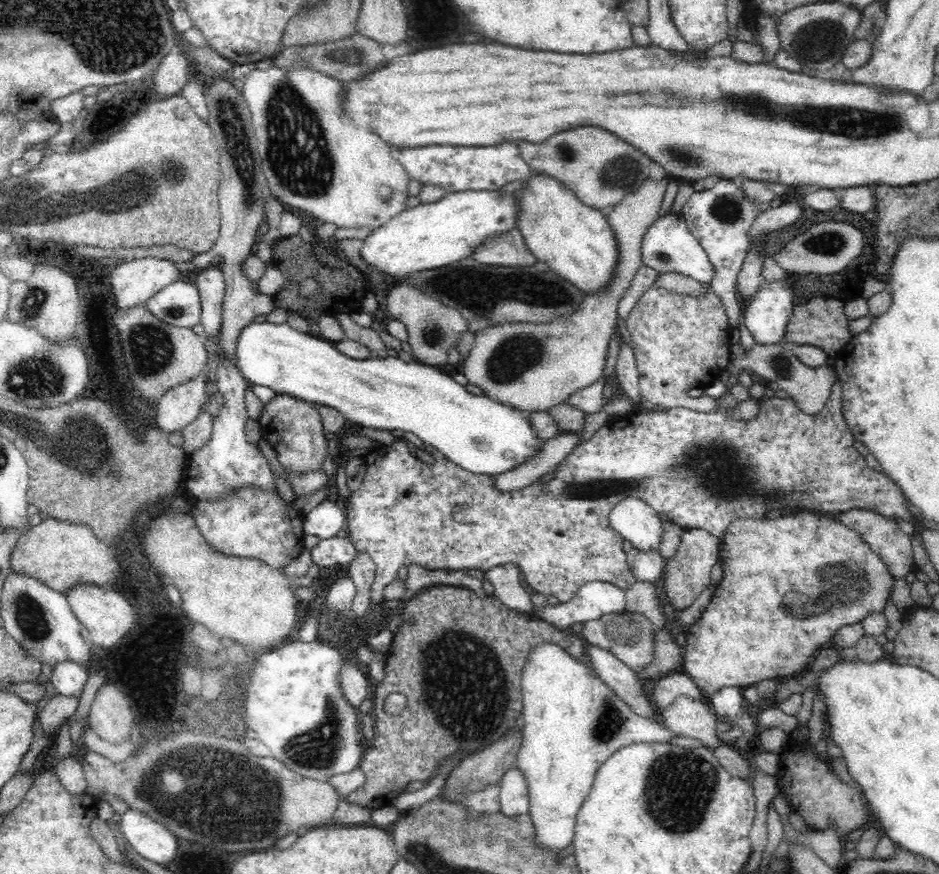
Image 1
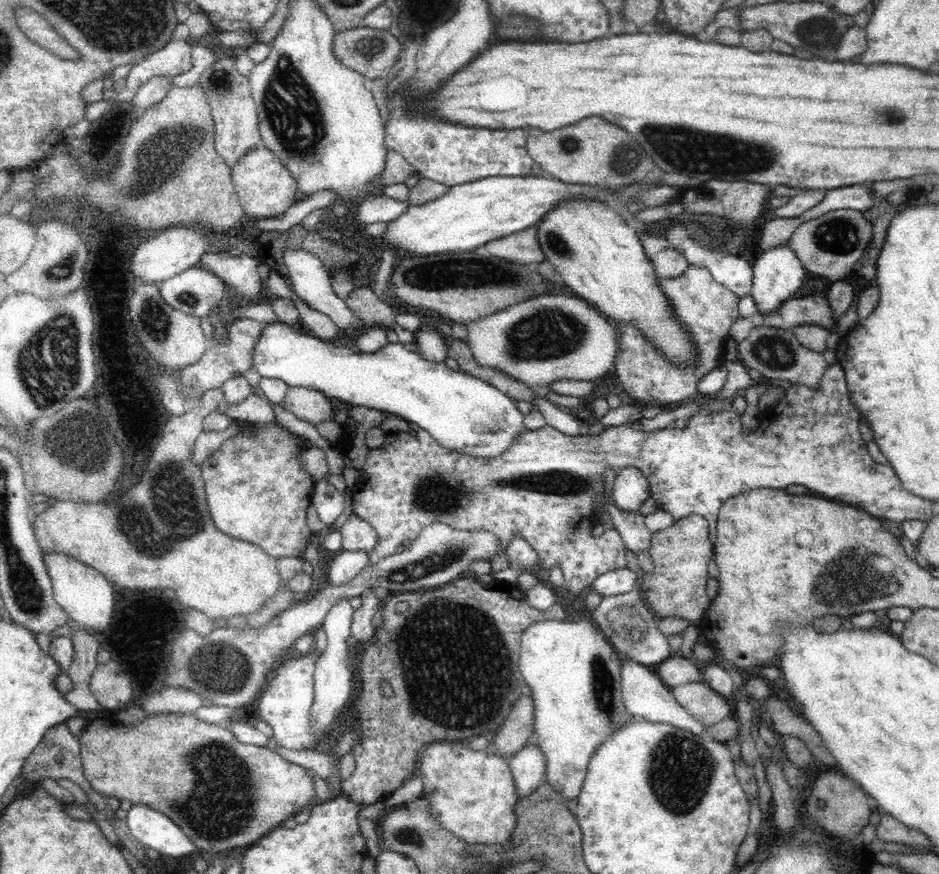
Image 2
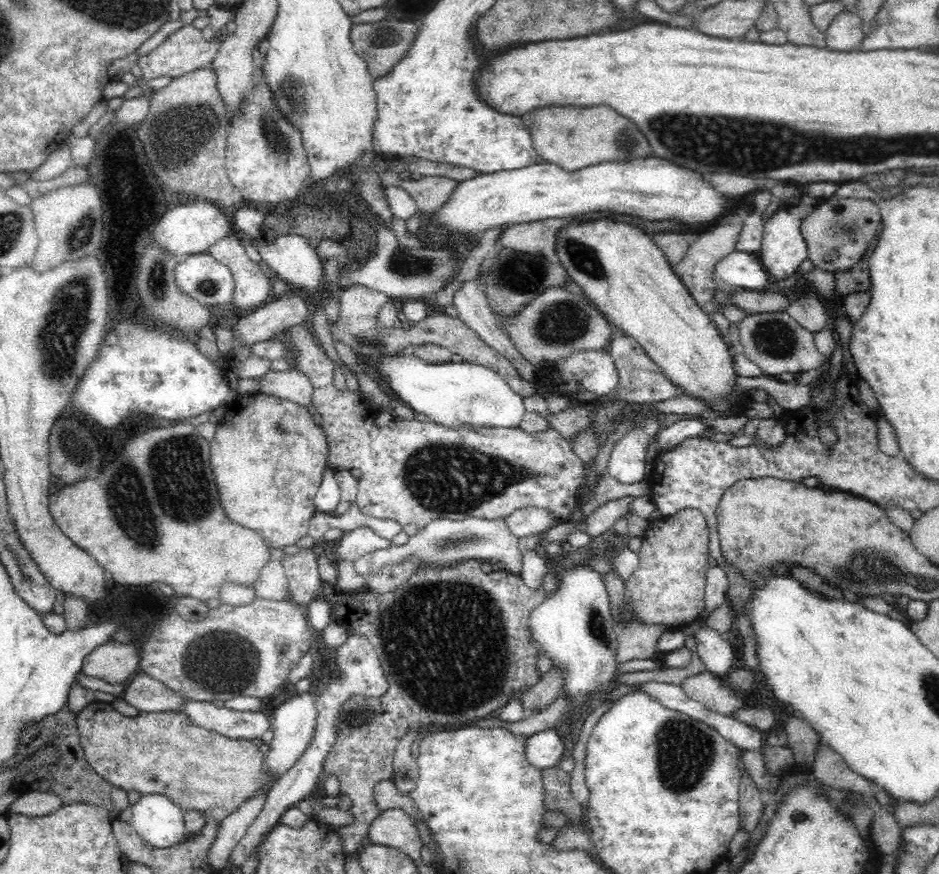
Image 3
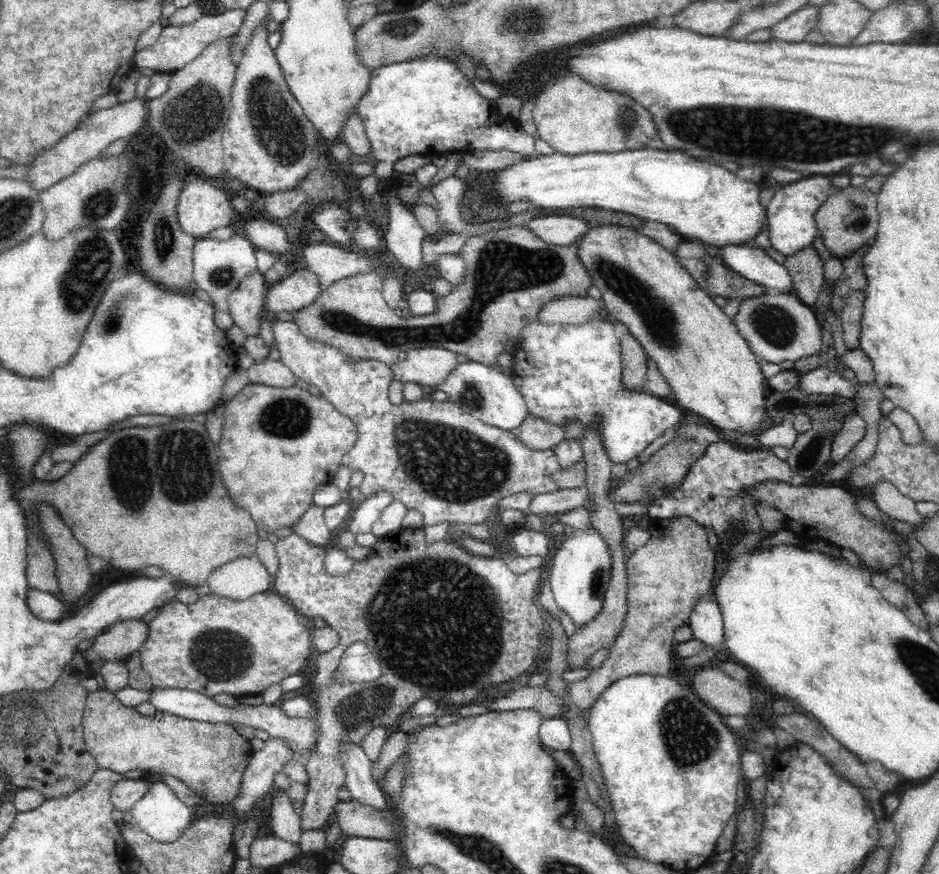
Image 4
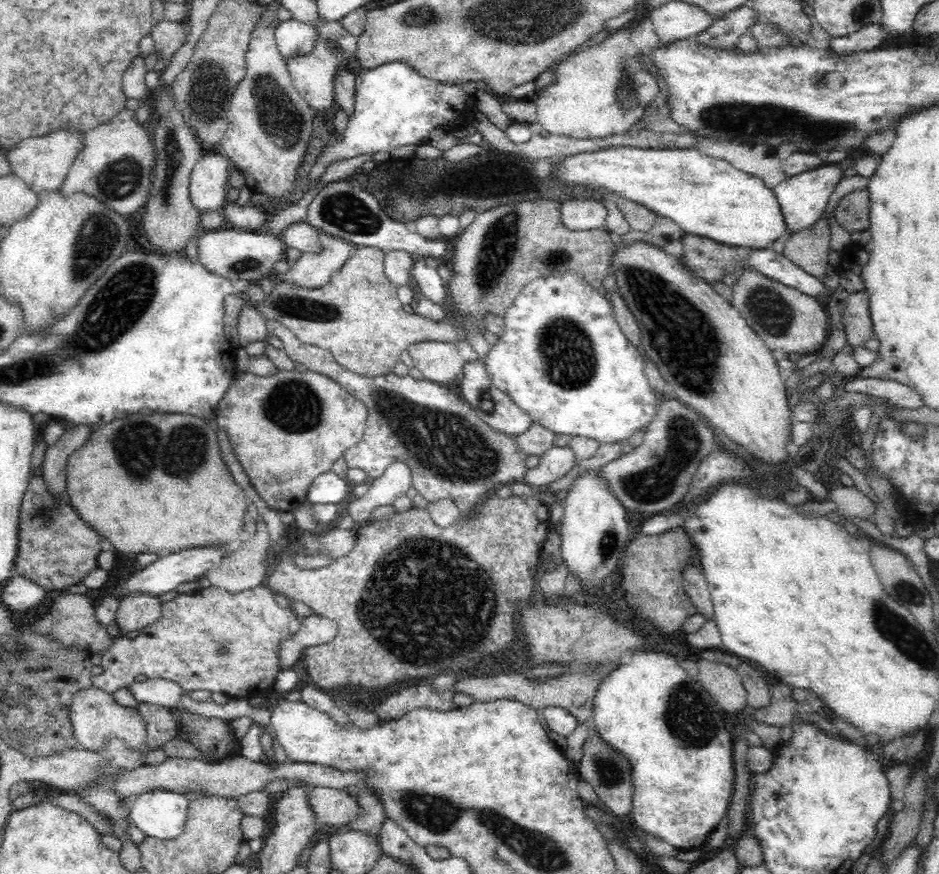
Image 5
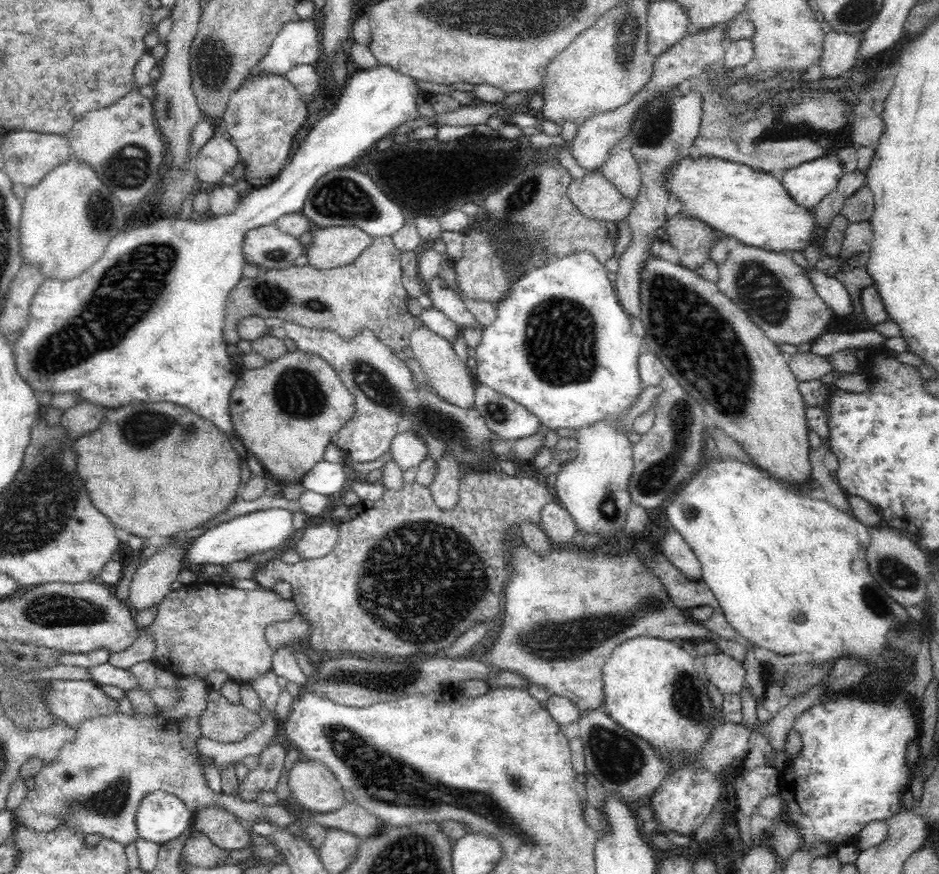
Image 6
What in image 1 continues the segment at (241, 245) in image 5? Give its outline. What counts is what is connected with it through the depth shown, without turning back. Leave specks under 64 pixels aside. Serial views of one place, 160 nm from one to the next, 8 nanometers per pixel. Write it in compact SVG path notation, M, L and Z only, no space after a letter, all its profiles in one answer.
M174 281L147 302L152 316L174 328L190 329L201 323L201 298L195 283Z

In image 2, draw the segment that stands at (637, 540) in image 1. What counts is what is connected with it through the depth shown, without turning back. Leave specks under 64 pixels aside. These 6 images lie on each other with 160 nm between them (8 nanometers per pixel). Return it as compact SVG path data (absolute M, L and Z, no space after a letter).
M623 466L616 473L613 487L614 505L624 513L638 513L644 517L641 506L652 496L646 477L634 466Z

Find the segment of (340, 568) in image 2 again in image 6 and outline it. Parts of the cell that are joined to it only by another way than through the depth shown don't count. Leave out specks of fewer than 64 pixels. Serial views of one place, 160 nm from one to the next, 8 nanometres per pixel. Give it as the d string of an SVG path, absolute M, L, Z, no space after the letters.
M398 434L391 444L391 459L399 466L400 470L412 470L413 472L418 469L419 464L426 458L425 445L418 436L413 434Z

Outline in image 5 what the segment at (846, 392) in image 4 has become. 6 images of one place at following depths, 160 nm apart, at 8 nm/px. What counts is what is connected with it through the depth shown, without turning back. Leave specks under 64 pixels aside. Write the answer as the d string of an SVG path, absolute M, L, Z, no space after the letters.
M859 377L850 378L843 385L845 391L880 398L880 400L886 400L889 404L900 408L922 407L922 399L918 397L916 389L910 389L910 387L900 383Z

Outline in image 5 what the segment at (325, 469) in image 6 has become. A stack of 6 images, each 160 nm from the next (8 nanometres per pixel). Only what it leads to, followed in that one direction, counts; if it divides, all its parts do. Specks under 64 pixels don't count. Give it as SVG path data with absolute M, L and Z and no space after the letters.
M333 471L317 476L309 488L308 502L315 504L337 504L346 498L351 484L343 481Z

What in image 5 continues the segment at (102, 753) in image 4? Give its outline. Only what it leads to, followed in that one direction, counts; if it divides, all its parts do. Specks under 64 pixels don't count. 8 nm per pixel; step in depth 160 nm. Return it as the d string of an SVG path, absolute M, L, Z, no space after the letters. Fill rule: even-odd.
M98 687L79 689L74 693L74 696L71 697L70 720L75 739L81 748L94 754L103 748L103 741L109 736L122 737L130 748L136 749L138 752L142 750L146 741L147 722L136 711L136 708L123 707L116 702L112 693ZM181 707L180 712L174 714L176 721L176 740L187 742L195 747L205 758L204 763L218 763L232 757L240 757L241 745L240 740L236 738L228 721L218 717L204 717L197 713Z

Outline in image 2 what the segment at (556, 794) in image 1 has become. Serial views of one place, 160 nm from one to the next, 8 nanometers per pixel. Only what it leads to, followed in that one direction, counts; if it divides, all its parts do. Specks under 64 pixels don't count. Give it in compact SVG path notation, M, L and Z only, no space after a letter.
M576 610L566 622L558 622L558 618L535 621L521 634L518 670L524 684L530 688L534 703L531 741L545 756L545 780L565 798L566 804L578 800L595 749L616 729L635 718L626 710L623 701L618 655L593 620L588 620L588 616L580 610Z

